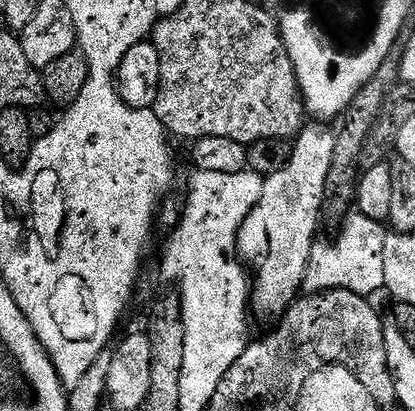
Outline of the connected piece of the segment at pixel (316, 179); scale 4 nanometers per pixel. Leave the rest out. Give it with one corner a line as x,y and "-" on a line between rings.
308,123
300,130
286,167
264,178
262,195
240,228
239,256
256,268
256,285
254,281
250,289
255,312
283,314
301,292
312,247
318,240
320,213
325,212
326,179
334,163
337,130
324,125

